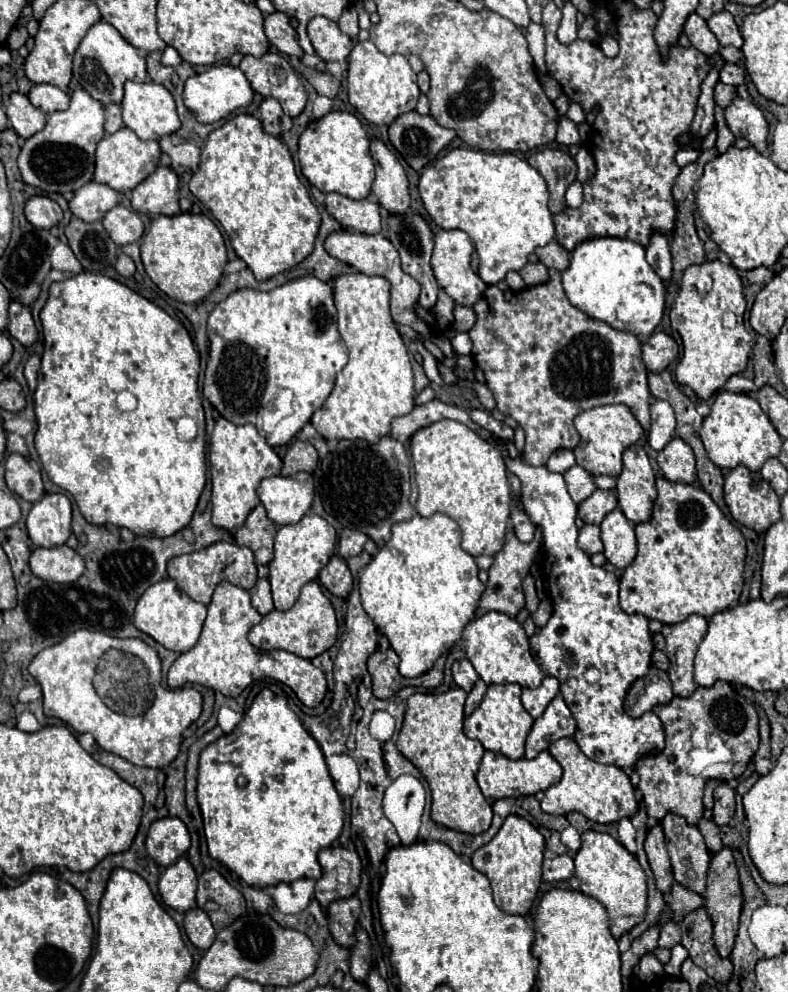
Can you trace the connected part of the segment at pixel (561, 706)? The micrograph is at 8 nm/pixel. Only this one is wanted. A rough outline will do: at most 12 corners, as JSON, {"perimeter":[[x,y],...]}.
{"perimeter":[[558,695],[534,721],[526,759],[572,737],[576,721]]}

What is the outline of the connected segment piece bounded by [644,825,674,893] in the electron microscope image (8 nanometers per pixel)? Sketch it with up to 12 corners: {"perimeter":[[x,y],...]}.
{"perimeter":[[660,825],[648,831],[644,849],[662,893],[670,891],[670,857]]}

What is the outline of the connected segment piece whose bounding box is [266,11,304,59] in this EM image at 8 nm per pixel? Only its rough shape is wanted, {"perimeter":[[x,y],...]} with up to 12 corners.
{"perimeter":[[286,13],[266,17],[266,37],[280,53],[298,57],[296,31]]}

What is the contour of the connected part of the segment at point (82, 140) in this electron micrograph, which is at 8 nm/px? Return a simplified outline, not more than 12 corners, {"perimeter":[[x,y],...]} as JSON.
{"perimeter":[[76,89],[26,139],[24,183],[74,193],[92,181],[104,105]]}

